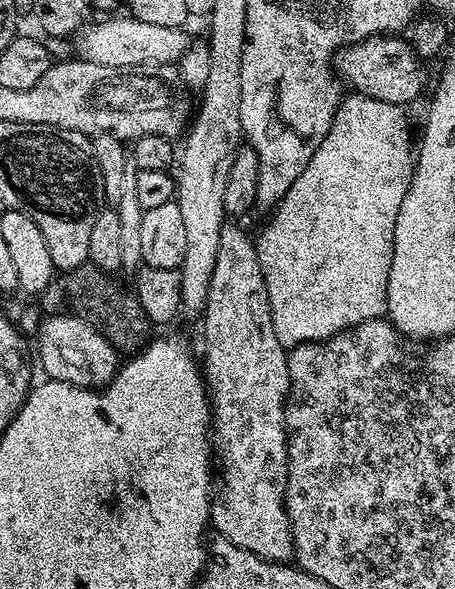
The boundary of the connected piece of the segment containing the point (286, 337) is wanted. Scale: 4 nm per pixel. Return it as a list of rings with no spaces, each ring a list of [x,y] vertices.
[[[356,92],[342,97],[341,106],[337,110],[336,116],[333,117],[331,128],[327,132],[327,136],[323,140],[323,144],[319,144],[319,148],[315,148],[315,156],[311,156],[311,160],[307,164],[307,168],[303,168],[303,172],[299,176],[299,180],[295,180],[295,184],[291,184],[291,188],[277,203],[275,209],[268,215],[269,223],[261,230],[261,238],[256,239],[257,244],[257,259],[263,268],[263,280],[267,280],[267,300],[271,300],[271,324],[275,324],[275,336],[279,336],[279,340],[287,348],[299,346],[303,342],[324,342],[327,338],[333,338],[337,334],[342,334],[344,330],[350,330],[352,326],[363,324],[372,318],[380,318],[386,313],[385,301],[387,300],[387,276],[391,272],[391,256],[393,255],[393,237],[395,236],[395,220],[399,216],[399,204],[403,204],[403,196],[407,196],[409,185],[413,179],[413,168],[415,165],[415,142],[409,139],[409,122],[405,119],[406,111],[402,107],[395,104],[387,104],[383,100],[375,100],[368,98],[366,94],[358,94]]]

